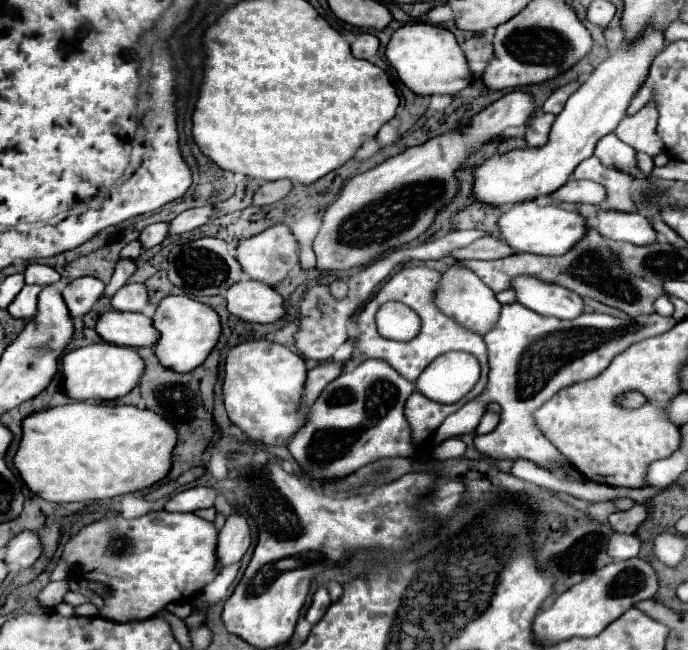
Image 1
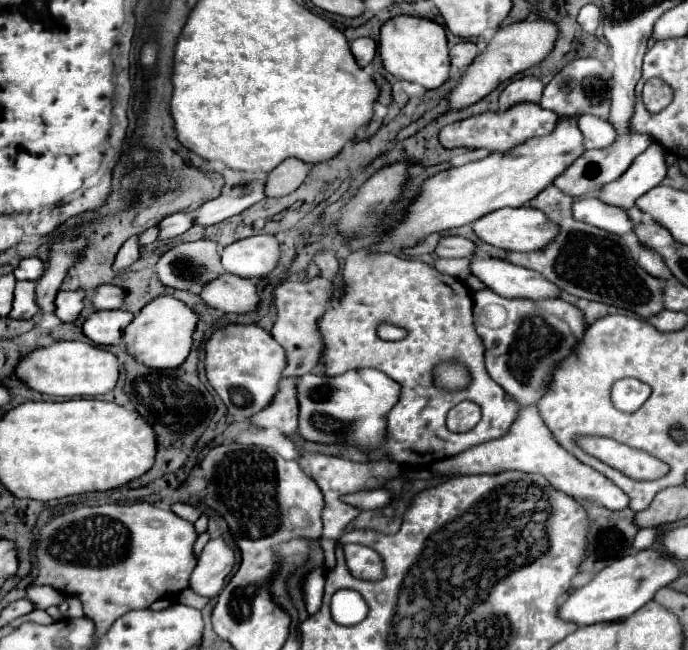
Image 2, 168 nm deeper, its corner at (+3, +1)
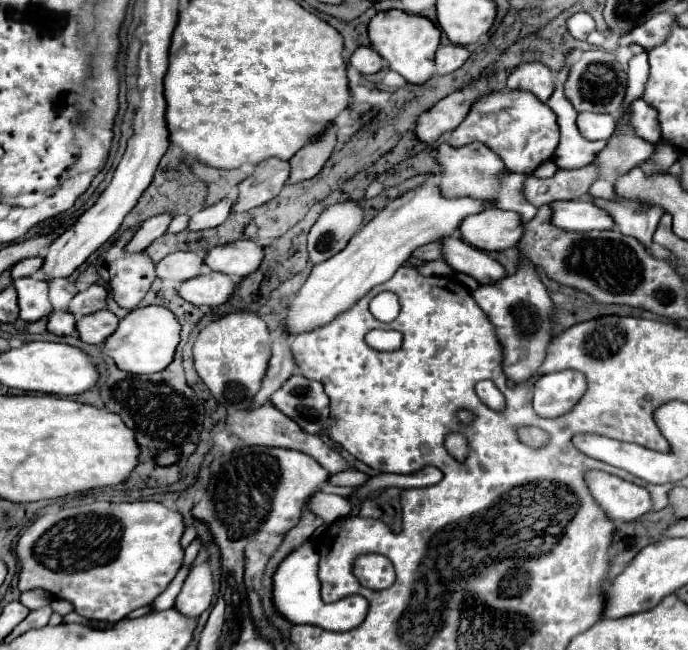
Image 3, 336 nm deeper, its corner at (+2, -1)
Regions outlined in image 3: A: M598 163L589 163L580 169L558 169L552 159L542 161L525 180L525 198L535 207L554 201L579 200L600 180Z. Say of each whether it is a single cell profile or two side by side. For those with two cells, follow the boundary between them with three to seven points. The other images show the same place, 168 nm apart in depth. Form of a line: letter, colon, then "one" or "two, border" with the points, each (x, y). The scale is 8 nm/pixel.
A: two, border (558, 169), (551, 176), (544, 178), (530, 174)

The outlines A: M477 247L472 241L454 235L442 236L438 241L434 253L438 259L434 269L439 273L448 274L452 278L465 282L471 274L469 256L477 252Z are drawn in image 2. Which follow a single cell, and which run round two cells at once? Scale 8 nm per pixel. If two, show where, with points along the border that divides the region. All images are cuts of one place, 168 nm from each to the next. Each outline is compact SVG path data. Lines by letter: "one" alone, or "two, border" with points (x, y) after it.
A: two, border (438, 258), (465, 257), (467, 259)

